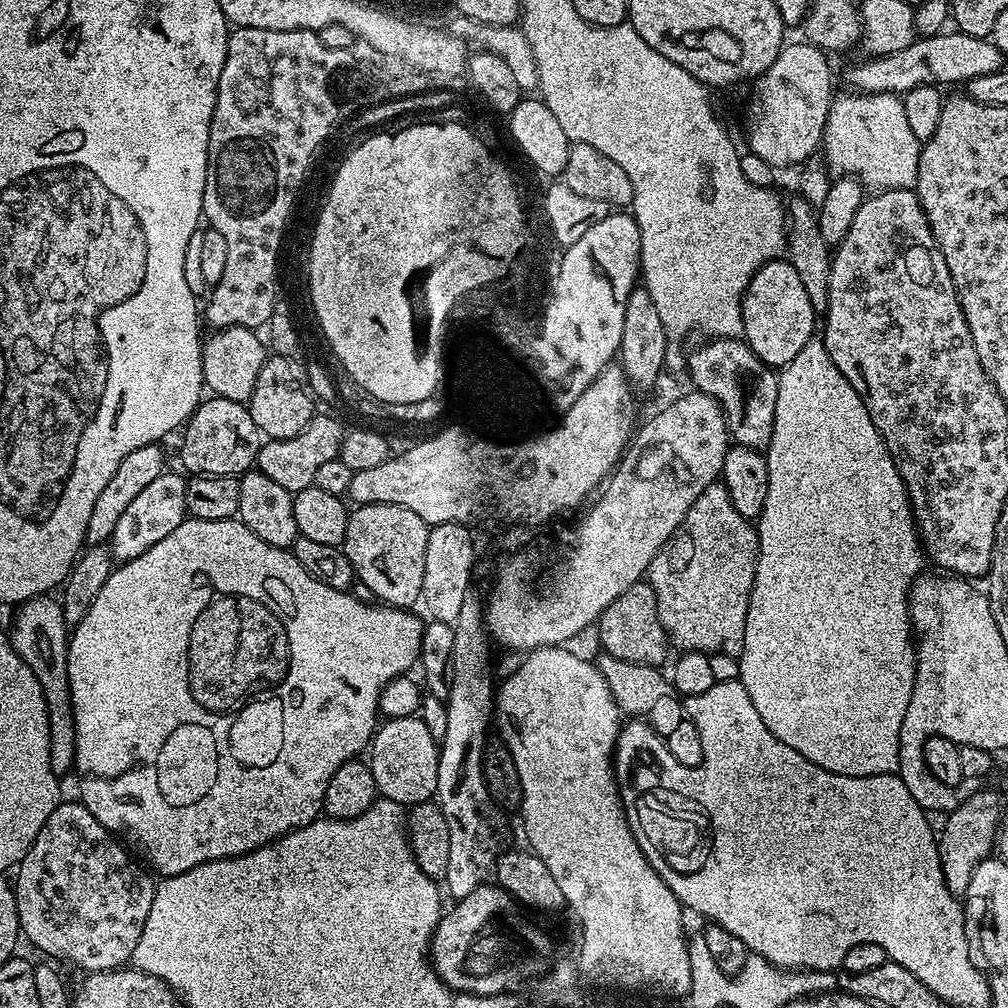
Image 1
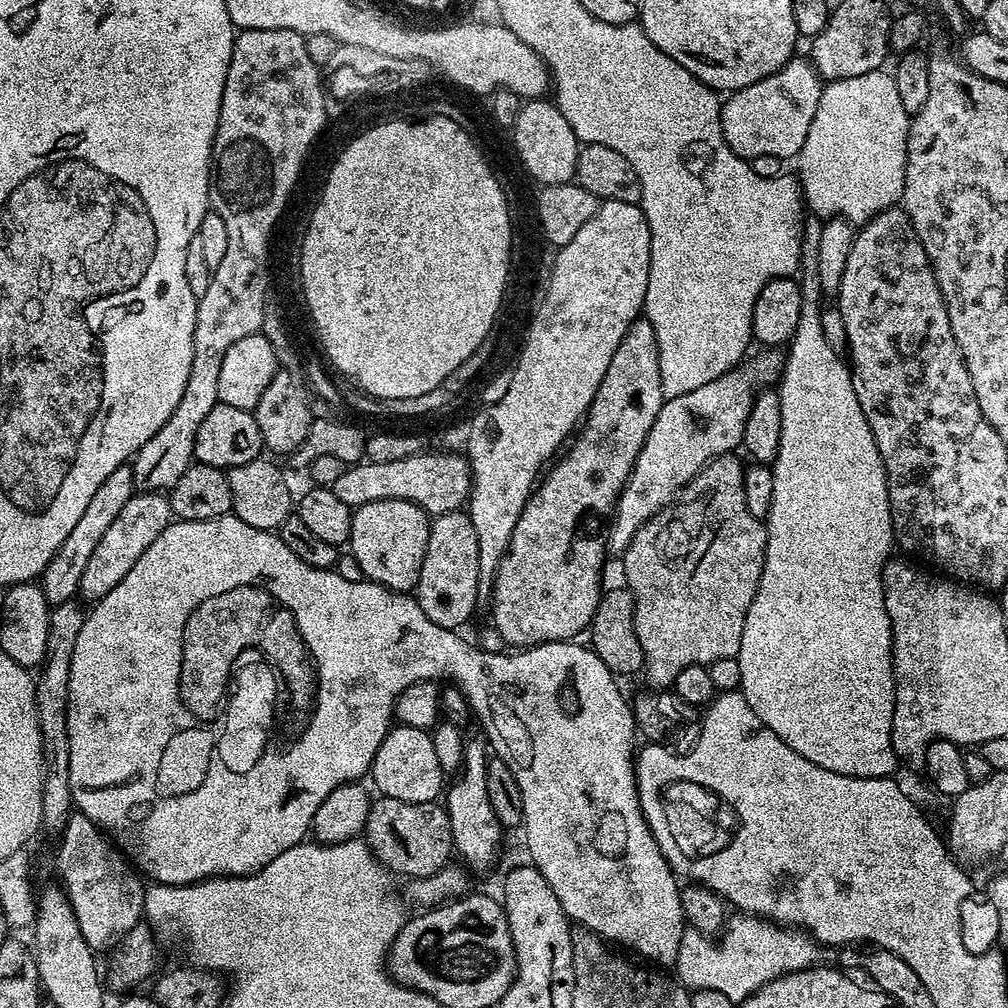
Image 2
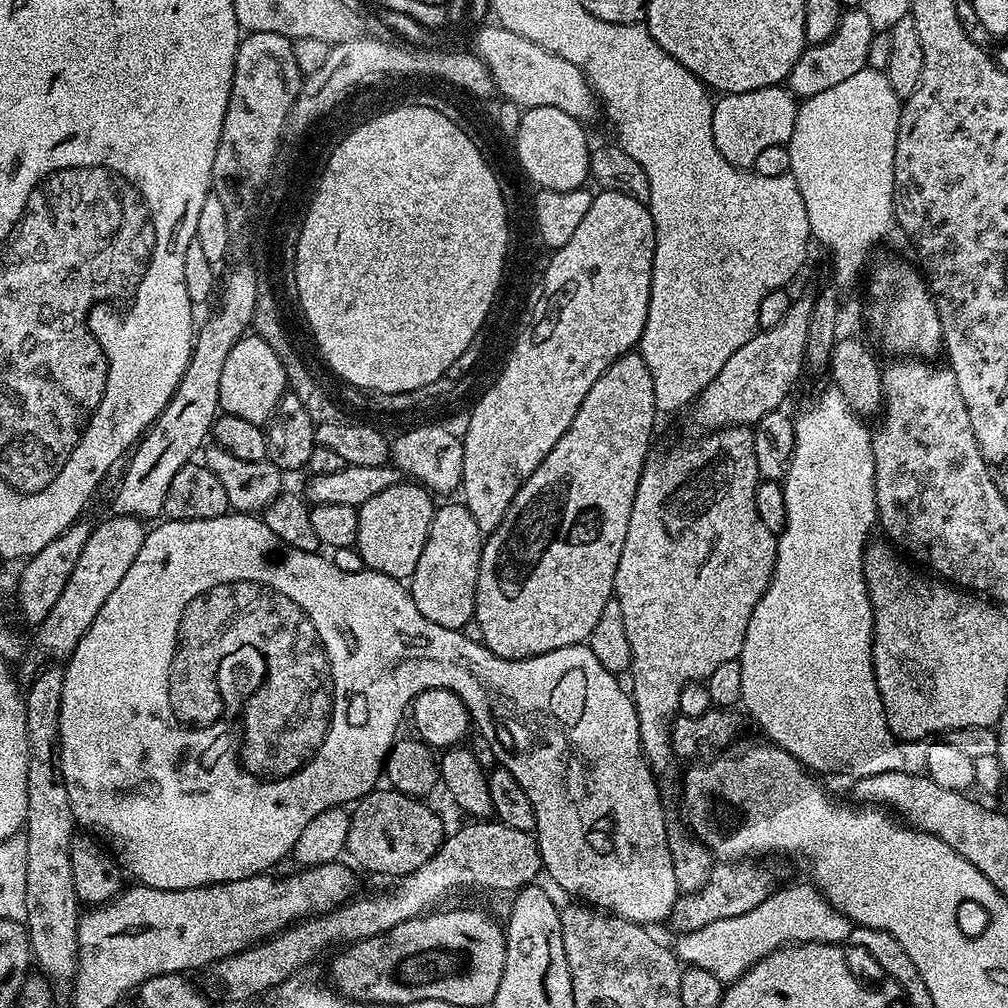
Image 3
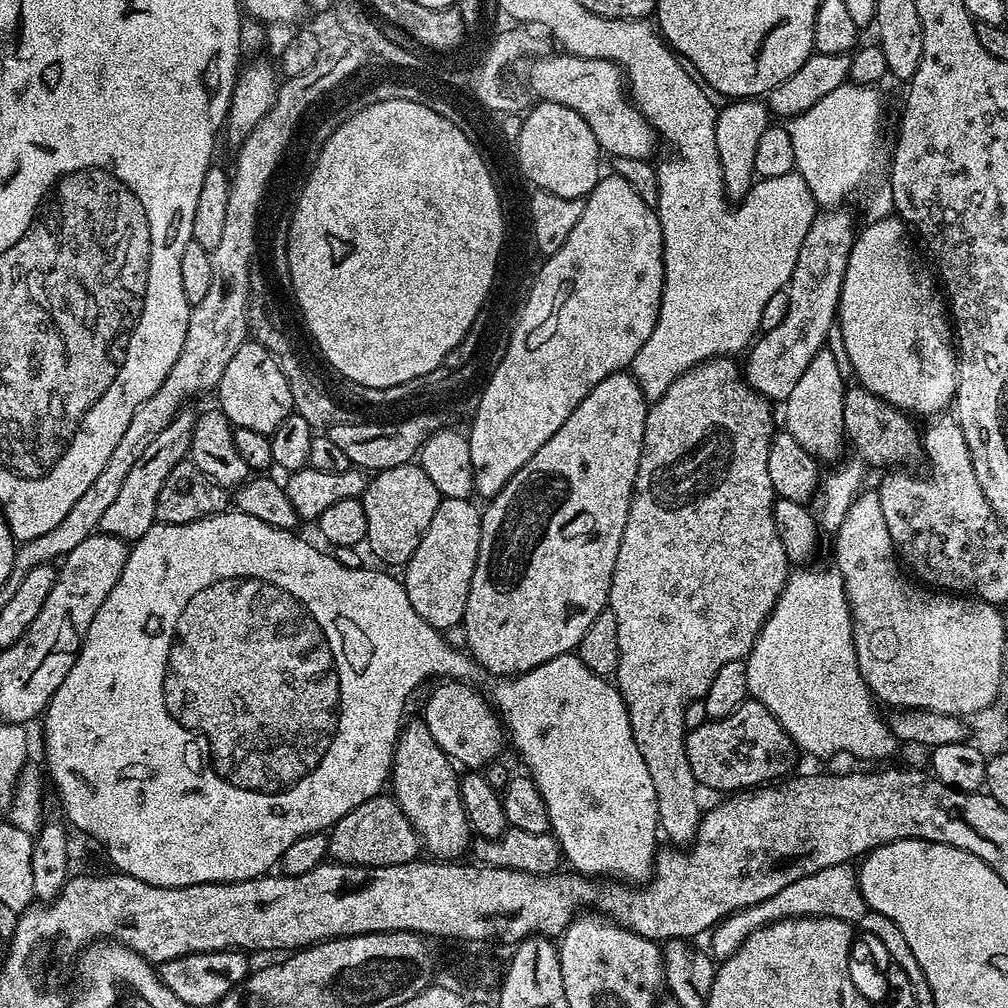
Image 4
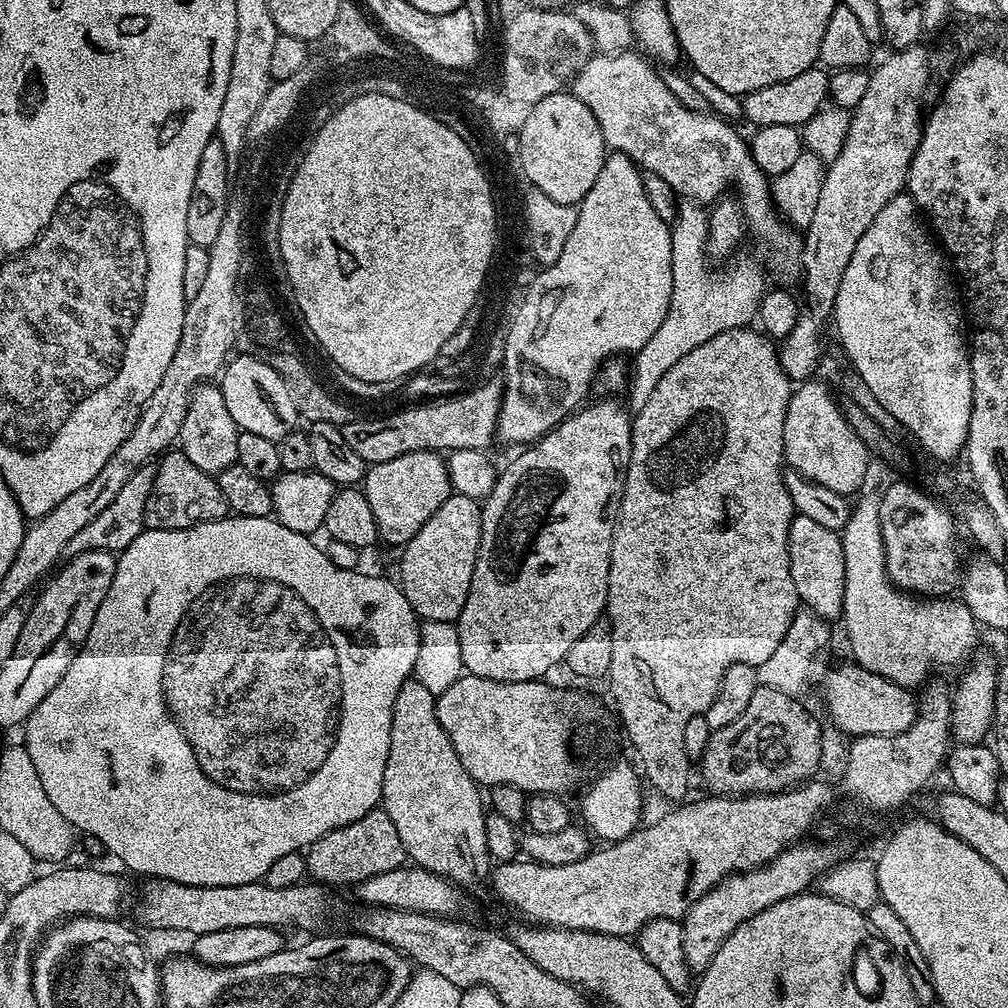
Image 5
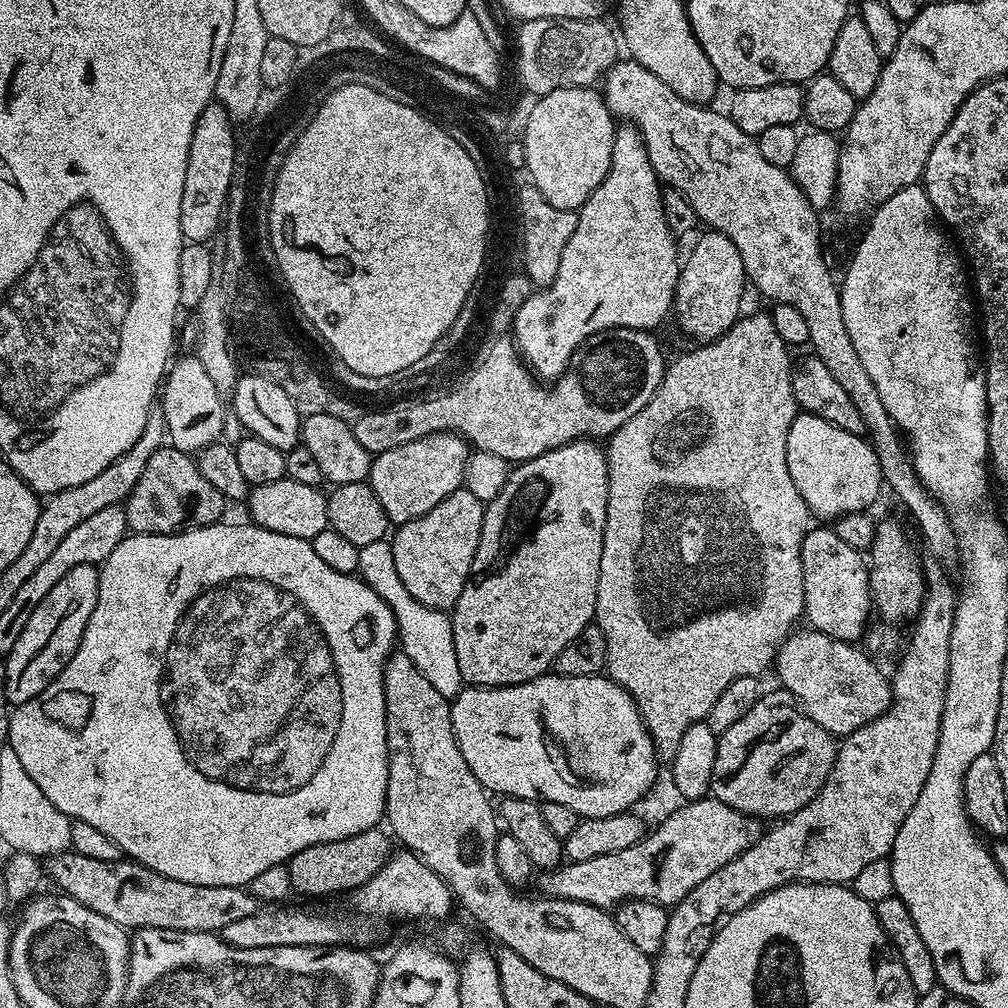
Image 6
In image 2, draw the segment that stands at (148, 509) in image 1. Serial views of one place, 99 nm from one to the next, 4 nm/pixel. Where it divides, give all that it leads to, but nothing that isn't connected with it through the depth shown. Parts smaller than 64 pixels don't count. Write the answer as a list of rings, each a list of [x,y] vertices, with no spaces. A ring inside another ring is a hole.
[[[137,491],[130,502],[118,510],[118,518],[114,518],[106,534],[102,534],[102,542],[94,546],[94,554],[90,554],[90,562],[86,562],[86,570],[80,579],[79,595],[85,601],[95,602],[110,594],[110,590],[114,590],[114,586],[130,574],[130,566],[142,558],[150,542],[154,542],[154,538],[158,538],[158,534],[162,534],[162,530],[166,530],[173,520],[172,507],[164,492]]]

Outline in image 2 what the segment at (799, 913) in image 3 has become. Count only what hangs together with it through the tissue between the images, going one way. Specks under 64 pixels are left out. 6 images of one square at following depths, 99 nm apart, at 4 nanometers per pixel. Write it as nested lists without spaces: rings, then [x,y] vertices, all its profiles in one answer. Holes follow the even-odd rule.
[[[751,914],[732,915],[727,917],[726,927],[717,940],[695,930],[686,930],[682,934],[674,976],[686,989],[718,990],[718,994],[726,994],[726,998],[739,1002],[779,976],[825,963],[825,949],[799,927],[781,926]]]

